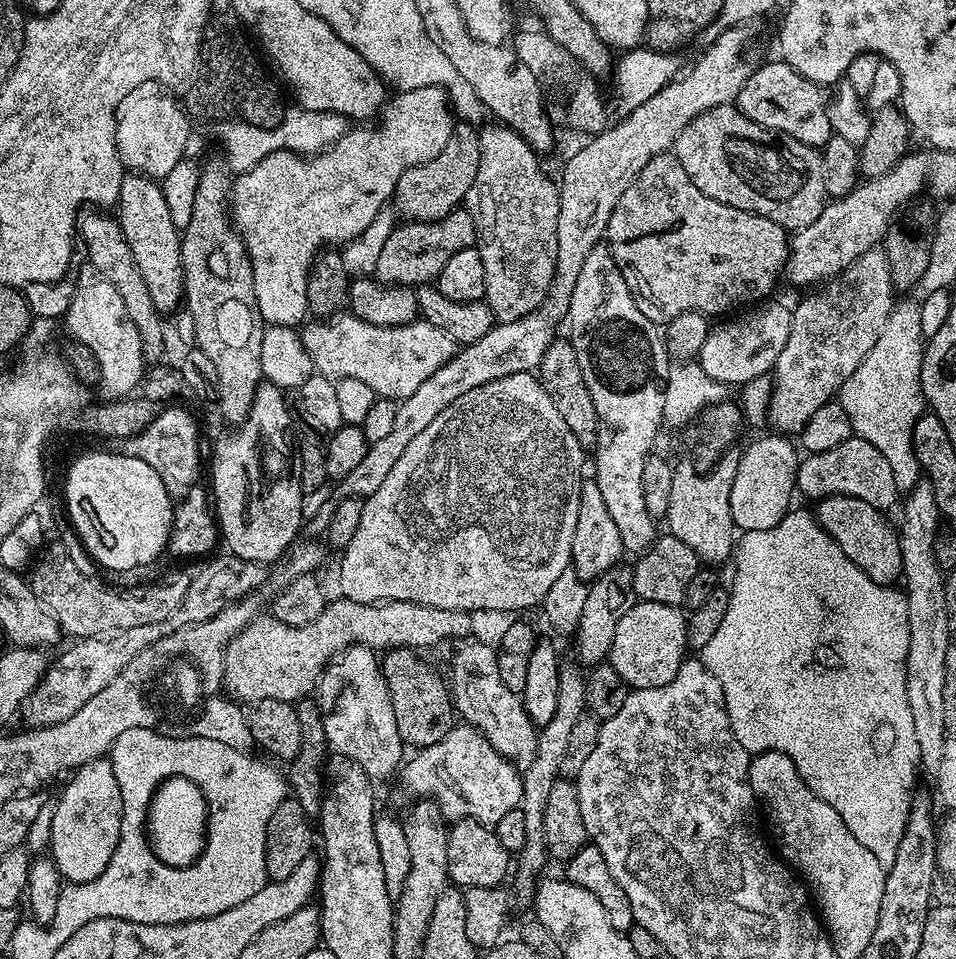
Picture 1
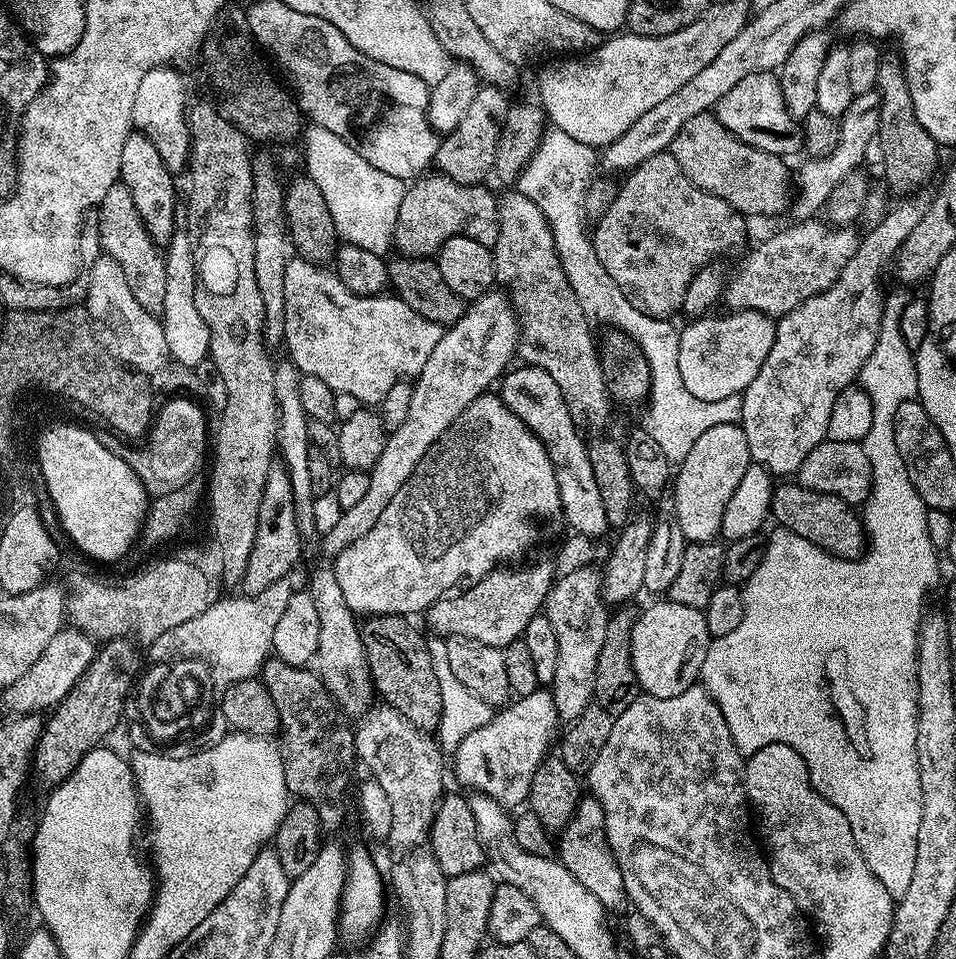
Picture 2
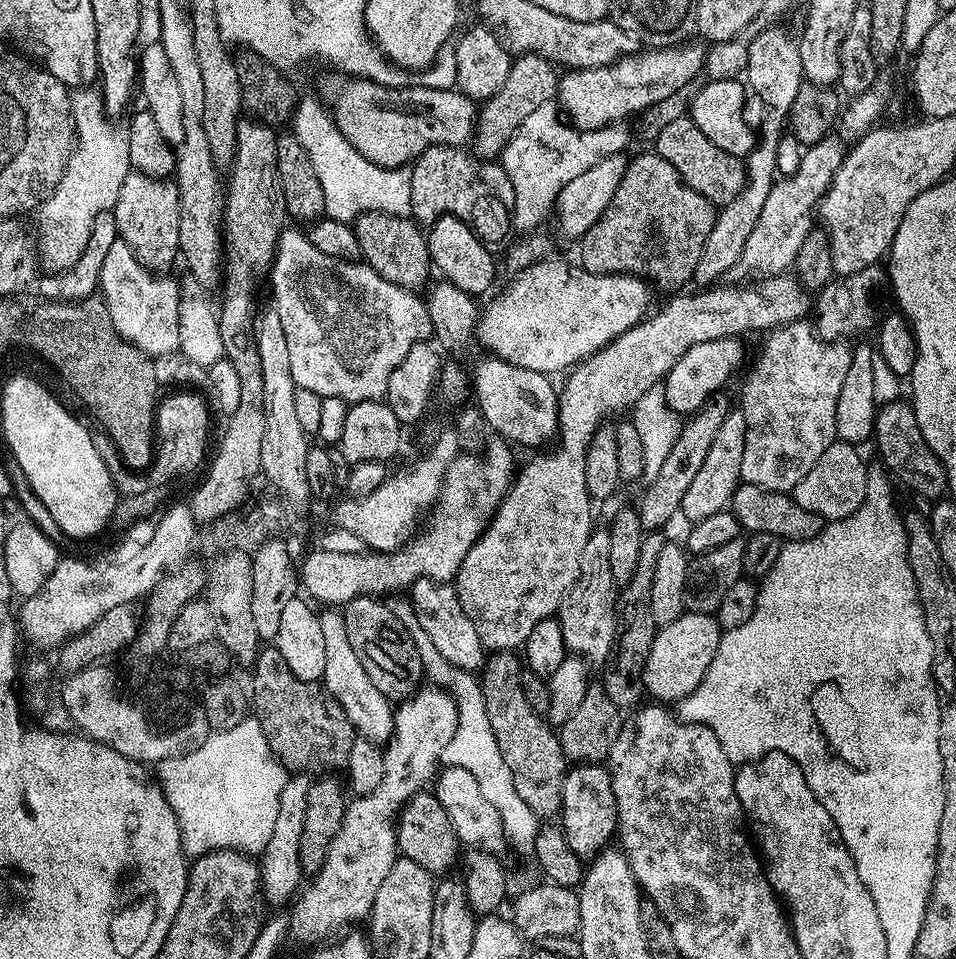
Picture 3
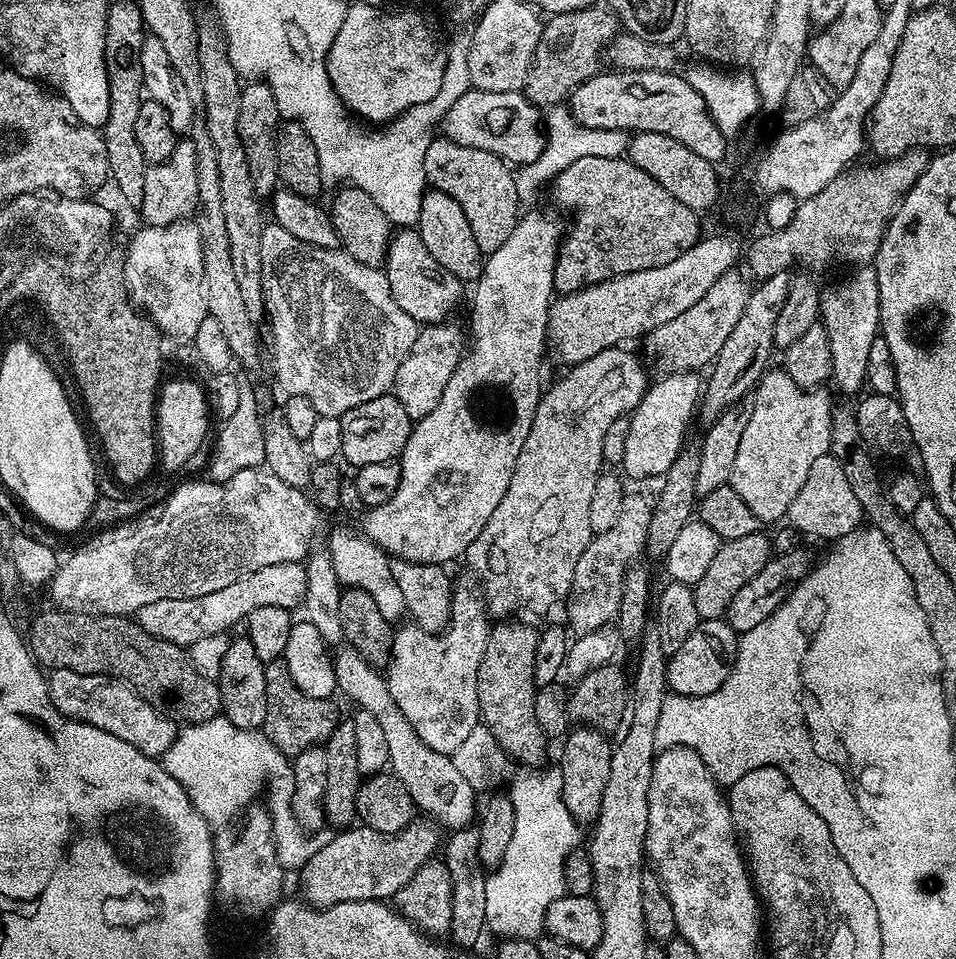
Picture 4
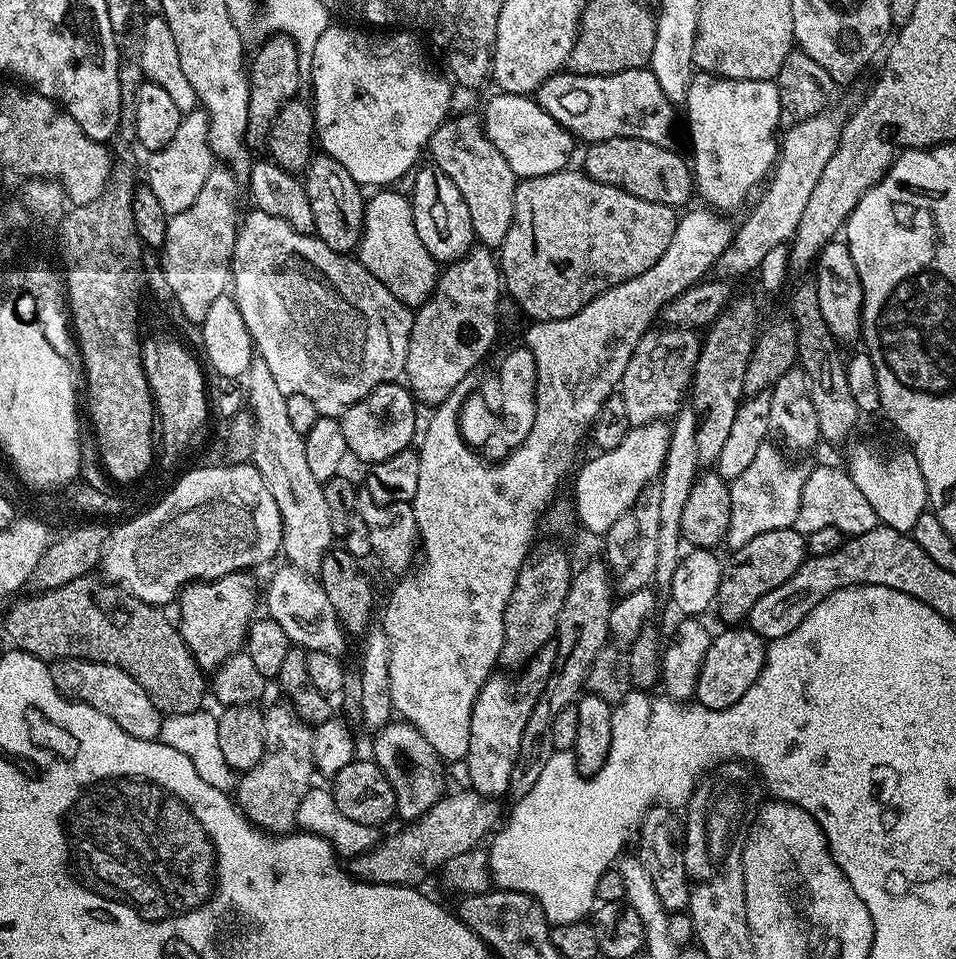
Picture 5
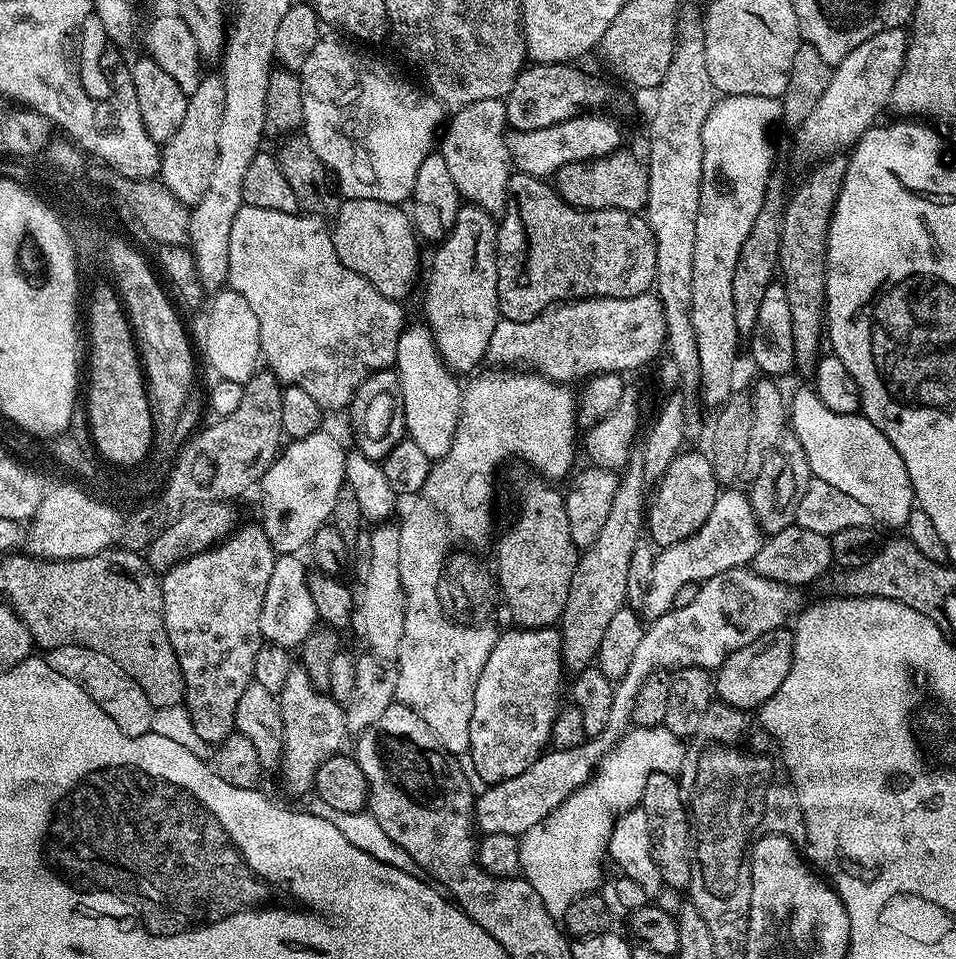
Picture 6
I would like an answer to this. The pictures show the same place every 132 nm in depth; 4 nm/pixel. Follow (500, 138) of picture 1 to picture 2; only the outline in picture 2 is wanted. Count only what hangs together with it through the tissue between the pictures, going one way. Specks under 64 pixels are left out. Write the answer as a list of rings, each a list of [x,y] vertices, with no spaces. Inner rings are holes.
[[[517,190],[511,192],[509,196],[499,197],[500,225],[498,238],[491,249],[492,265],[496,268],[496,284],[506,289],[512,306],[516,309],[516,318],[520,325],[519,359],[524,359],[521,361],[525,365],[546,370],[546,374],[550,374],[550,378],[558,382],[558,390],[562,390],[562,398],[570,410],[570,418],[577,426],[581,429],[600,428],[608,420],[610,397],[604,382],[604,366],[600,363],[598,342],[592,338],[593,325],[583,314],[563,272],[547,218],[530,198],[524,197]]]

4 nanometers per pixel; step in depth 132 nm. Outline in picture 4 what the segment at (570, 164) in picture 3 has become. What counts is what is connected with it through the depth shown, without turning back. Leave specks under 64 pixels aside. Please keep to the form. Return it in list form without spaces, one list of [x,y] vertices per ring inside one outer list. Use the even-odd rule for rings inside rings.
[[[553,105],[544,116],[545,148],[532,163],[521,165],[515,173],[518,198],[521,205],[530,206],[538,196],[538,191],[551,185],[558,173],[567,166],[588,156],[610,156],[622,158],[628,150],[629,133],[616,130],[594,130],[584,127],[574,119],[567,105]]]

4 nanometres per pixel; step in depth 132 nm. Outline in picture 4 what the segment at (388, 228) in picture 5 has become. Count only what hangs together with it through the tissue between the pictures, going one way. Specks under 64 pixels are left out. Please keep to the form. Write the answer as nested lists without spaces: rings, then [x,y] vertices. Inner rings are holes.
[[[408,226],[393,235],[388,247],[386,275],[390,282],[390,294],[410,318],[414,318],[421,326],[439,324],[460,304],[464,296],[465,285],[446,266],[441,266],[434,259],[434,254],[426,250],[426,242],[422,242],[419,231]]]

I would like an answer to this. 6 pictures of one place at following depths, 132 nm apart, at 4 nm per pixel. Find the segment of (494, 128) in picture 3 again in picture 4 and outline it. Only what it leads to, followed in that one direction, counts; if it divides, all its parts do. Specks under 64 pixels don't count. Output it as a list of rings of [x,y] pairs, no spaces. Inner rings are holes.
[[[604,6],[549,15],[538,44],[535,61],[528,71],[528,80],[522,89],[524,95],[541,110],[548,110],[553,105],[563,105],[579,84],[601,71],[600,56],[602,60],[608,45],[617,35],[616,15]]]

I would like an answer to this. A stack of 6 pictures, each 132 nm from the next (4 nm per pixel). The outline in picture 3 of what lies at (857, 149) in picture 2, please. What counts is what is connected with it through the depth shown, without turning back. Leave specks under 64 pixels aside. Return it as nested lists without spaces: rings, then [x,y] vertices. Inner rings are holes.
[[[835,139],[819,140],[811,145],[805,151],[808,153],[797,162],[796,169],[785,180],[784,177],[777,179],[766,198],[762,215],[758,217],[758,226],[754,226],[750,233],[746,250],[742,250],[742,258],[735,267],[737,273],[748,276],[744,278],[778,276],[795,265],[798,250],[802,250],[802,242],[806,242],[808,233],[814,227],[814,213],[819,202],[826,194],[834,174],[838,174],[846,155],[845,145]]]

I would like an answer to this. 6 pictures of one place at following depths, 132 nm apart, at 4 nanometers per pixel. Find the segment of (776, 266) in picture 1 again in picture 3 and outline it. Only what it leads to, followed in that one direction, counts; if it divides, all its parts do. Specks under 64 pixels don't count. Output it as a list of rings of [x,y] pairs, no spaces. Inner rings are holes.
[[[656,151],[632,156],[613,200],[579,241],[579,263],[594,274],[627,274],[647,280],[657,289],[683,289],[680,287],[692,280],[698,254],[714,230],[717,211],[717,205],[686,186],[678,170]]]

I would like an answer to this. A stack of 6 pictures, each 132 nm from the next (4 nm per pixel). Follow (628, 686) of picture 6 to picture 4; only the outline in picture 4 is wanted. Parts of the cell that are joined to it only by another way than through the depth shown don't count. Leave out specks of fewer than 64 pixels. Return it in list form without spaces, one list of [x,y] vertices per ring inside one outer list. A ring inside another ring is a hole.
[[[424,818],[413,819],[393,836],[363,826],[337,831],[299,869],[303,899],[314,908],[332,908],[335,904],[355,900],[391,901],[398,890],[418,874],[420,867],[437,855],[442,844],[439,831],[441,829],[435,823]]]

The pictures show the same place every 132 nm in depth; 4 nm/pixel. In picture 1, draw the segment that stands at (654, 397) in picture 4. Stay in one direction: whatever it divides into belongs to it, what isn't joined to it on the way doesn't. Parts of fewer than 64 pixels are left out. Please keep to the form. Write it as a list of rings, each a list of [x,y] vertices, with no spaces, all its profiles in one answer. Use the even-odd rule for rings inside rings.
[[[769,298],[731,318],[724,318],[711,329],[702,342],[698,362],[711,380],[729,386],[743,386],[754,378],[769,375],[775,369],[778,354],[790,338],[792,313],[789,305],[779,304],[776,298]]]

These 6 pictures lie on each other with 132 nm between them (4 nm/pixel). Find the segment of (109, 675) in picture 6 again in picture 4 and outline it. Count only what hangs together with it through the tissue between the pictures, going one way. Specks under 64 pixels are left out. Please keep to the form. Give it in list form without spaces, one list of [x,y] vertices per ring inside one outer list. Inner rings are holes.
[[[65,668],[55,669],[47,681],[54,706],[71,720],[98,726],[98,730],[106,730],[106,734],[114,734],[114,738],[130,742],[134,750],[153,758],[163,757],[164,752],[170,750],[178,731],[177,721],[143,700],[127,684],[113,680],[110,676],[78,674]]]

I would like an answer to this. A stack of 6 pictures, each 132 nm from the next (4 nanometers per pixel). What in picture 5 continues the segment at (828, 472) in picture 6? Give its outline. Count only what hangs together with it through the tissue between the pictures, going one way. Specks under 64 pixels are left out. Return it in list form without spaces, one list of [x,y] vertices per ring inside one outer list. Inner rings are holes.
[[[855,440],[847,445],[846,463],[847,474],[854,478],[854,486],[858,486],[866,502],[874,506],[879,523],[899,532],[911,533],[914,522],[918,522],[918,518],[929,507],[926,478],[922,478],[922,470],[914,454],[907,447],[895,448],[884,440]]]

